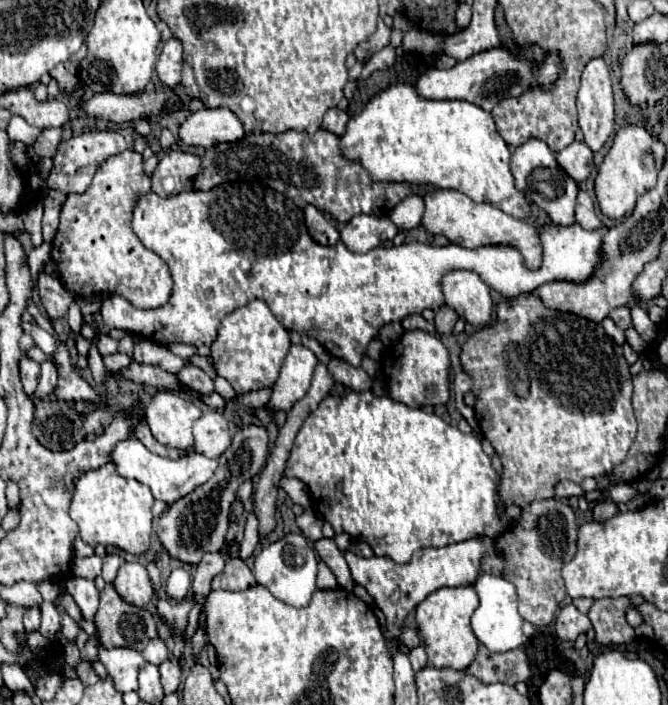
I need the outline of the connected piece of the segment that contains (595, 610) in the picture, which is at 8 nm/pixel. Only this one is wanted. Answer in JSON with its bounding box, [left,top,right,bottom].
[588,597,634,645]

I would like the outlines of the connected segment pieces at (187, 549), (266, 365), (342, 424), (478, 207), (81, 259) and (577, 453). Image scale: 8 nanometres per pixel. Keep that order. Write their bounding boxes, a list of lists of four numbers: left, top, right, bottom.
[[156,423,268,565],[212,299,290,393],[284,389,504,565],[420,189,540,269],[50,149,172,309],[460,293,636,507]]

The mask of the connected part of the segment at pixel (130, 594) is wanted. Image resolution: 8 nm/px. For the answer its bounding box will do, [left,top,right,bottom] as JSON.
[114,563,154,607]

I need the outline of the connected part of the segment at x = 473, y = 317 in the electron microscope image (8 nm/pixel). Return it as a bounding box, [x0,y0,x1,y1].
[442,271,492,325]

